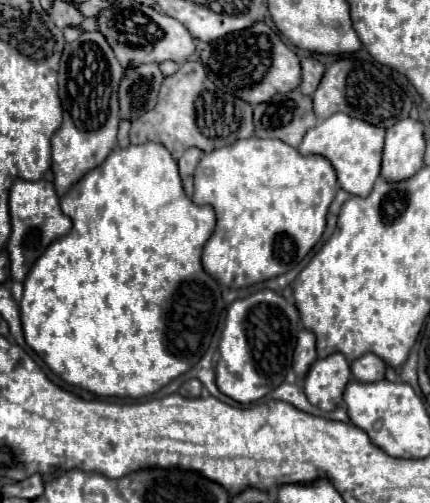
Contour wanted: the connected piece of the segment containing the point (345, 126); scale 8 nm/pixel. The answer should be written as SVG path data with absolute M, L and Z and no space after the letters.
M335 113L329 119L319 121L313 129L305 133L299 151L301 155L325 155L325 159L329 159L333 163L333 169L337 171L339 187L351 195L365 197L369 195L375 179L379 177L383 139L385 129L369 125L361 119L353 119L345 113Z

